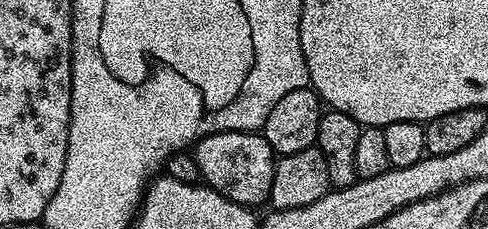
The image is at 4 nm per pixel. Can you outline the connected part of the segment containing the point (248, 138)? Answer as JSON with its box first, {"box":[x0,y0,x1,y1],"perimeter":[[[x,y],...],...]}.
{"box":[192,130,276,208],"perimeter":[[[249,130],[216,132],[194,143],[192,153],[202,173],[201,181],[220,192],[220,196],[251,208],[258,208],[269,199],[276,155],[265,134]]]}

